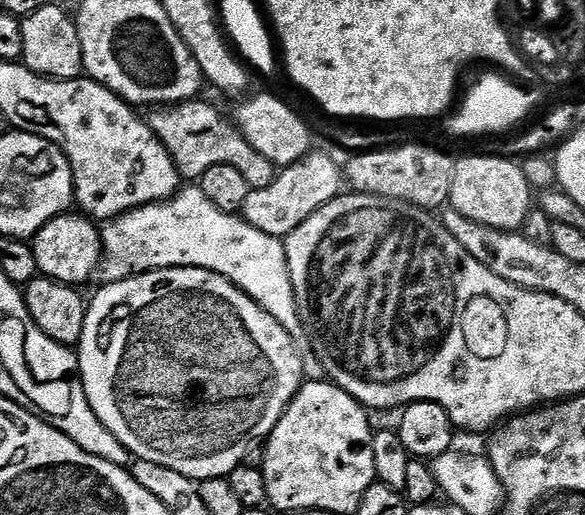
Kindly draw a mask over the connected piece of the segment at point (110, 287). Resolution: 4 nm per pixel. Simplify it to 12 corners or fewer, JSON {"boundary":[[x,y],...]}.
{"boundary":[[196,266],[107,282],[79,377],[153,464],[226,478],[305,381]]}

